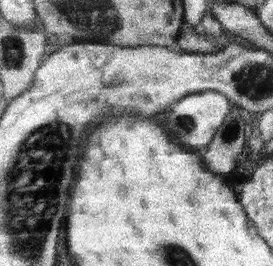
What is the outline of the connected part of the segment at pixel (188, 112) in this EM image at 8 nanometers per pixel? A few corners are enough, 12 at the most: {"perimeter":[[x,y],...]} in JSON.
{"perimeter":[[218,91],[187,95],[166,112],[168,131],[205,151],[232,101]]}

